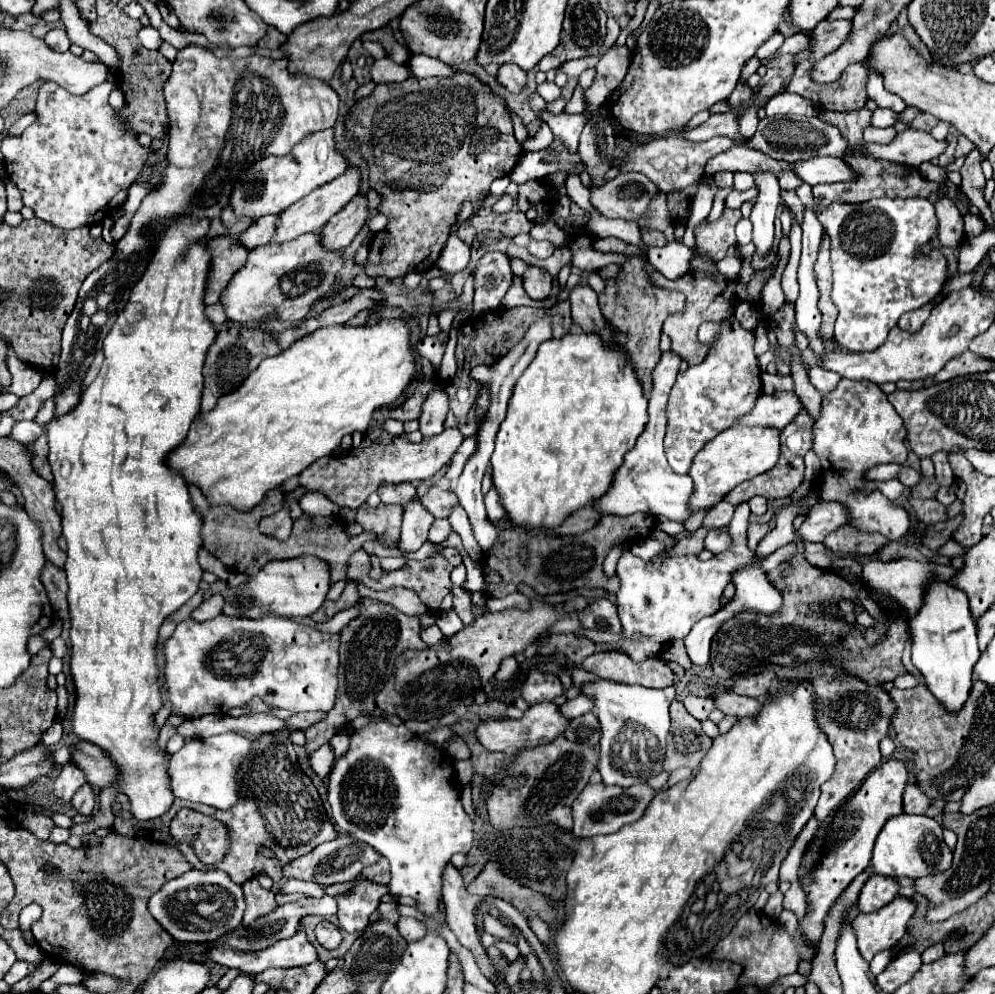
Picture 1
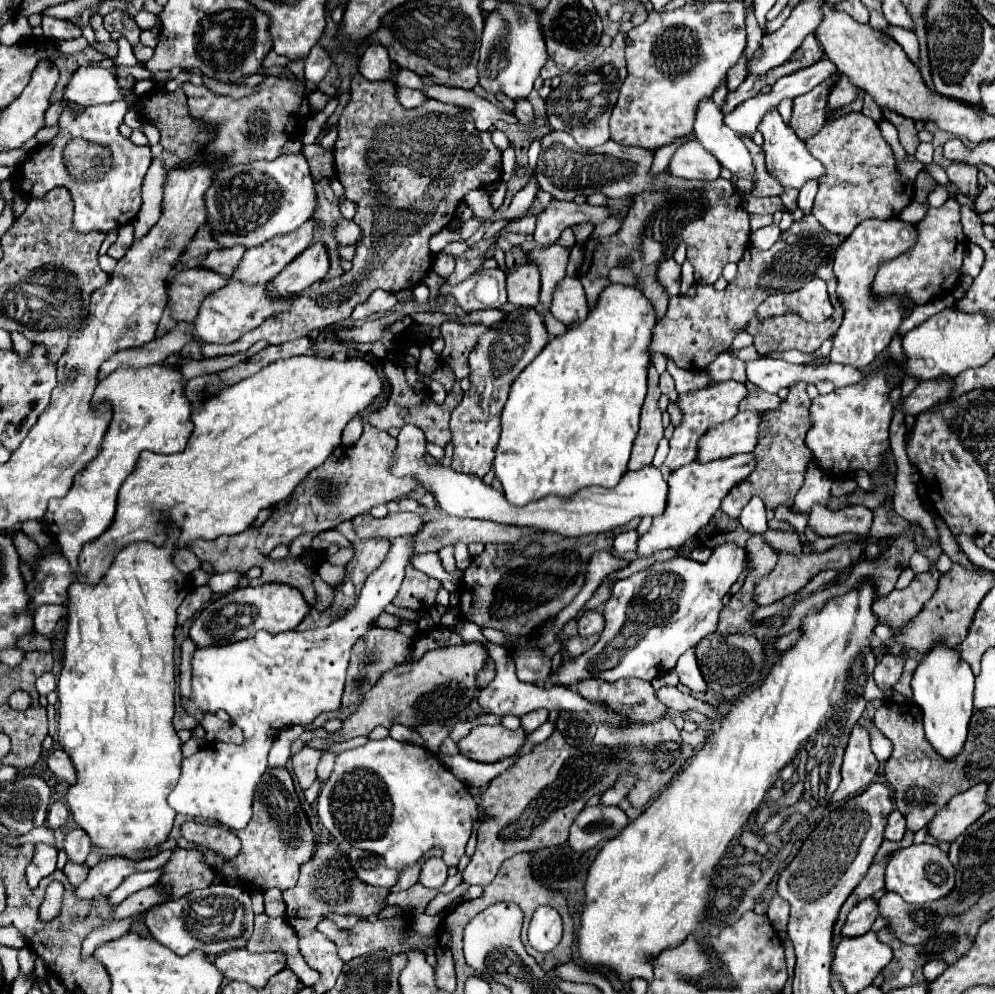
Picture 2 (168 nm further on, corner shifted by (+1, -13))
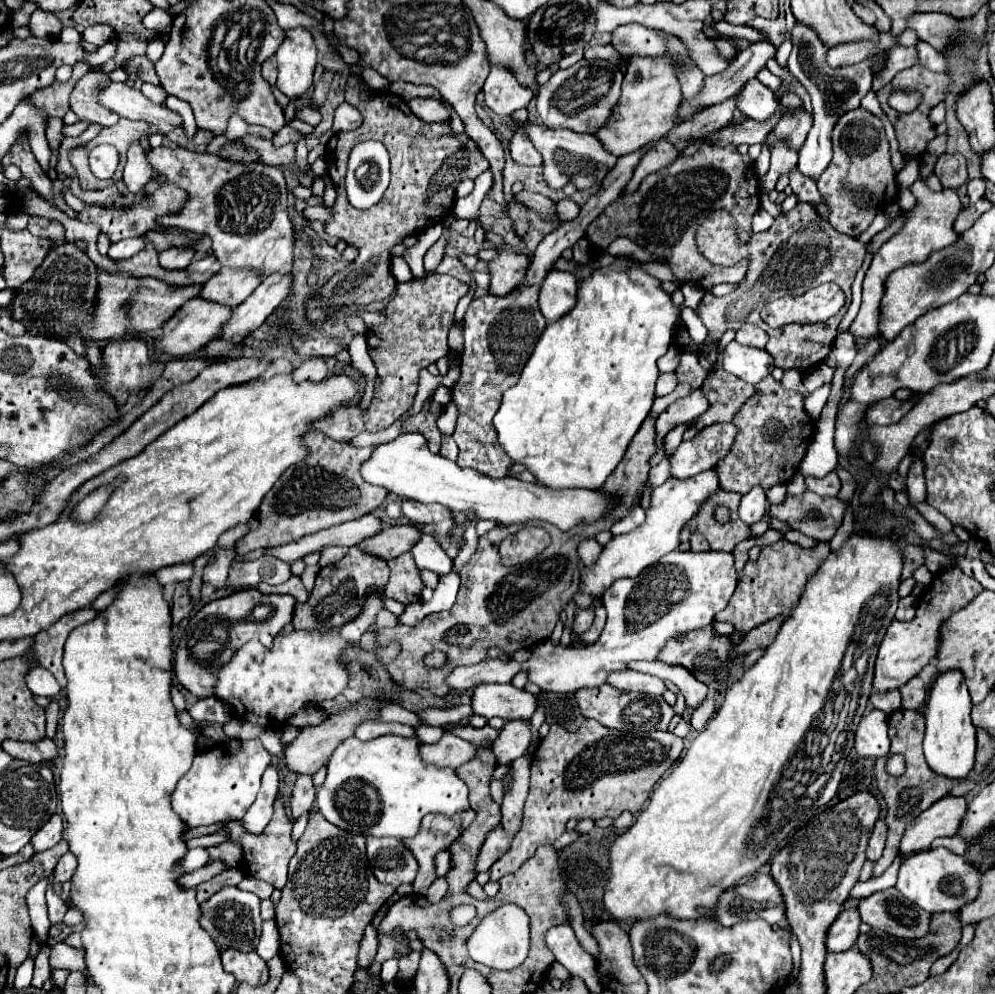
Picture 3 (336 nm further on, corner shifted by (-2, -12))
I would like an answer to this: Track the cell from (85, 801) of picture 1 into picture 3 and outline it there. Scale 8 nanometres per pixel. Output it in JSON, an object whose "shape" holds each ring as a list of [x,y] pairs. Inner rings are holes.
{"shape":[[[68,851],[68,853],[58,861],[58,865],[56,865],[56,869],[54,869],[54,875],[52,875],[52,881],[54,881],[54,883],[66,883],[66,881],[70,881],[74,869],[76,869],[76,857],[72,857],[72,853]]]}

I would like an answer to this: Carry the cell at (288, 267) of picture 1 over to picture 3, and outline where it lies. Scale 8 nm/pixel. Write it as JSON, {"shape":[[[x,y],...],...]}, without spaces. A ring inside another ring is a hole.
{"shape":[[[194,297],[188,303],[184,303],[176,315],[172,315],[168,319],[168,323],[164,323],[162,327],[162,337],[154,341],[154,351],[156,353],[168,353],[174,357],[184,357],[190,353],[196,353],[198,349],[202,349],[208,341],[212,341],[218,333],[220,327],[230,319],[232,307],[224,307],[212,301],[204,301],[202,297]]]}

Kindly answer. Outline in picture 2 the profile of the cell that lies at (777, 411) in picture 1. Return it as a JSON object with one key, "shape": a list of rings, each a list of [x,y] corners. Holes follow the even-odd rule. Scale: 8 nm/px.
{"shape":[[[757,410],[739,412],[733,420],[711,428],[699,442],[699,462],[727,458],[731,454],[753,452],[761,436],[763,414]]]}

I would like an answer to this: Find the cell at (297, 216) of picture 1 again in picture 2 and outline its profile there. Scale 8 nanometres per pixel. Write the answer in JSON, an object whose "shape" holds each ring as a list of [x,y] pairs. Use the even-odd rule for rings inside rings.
{"shape":[[[309,218],[305,226],[285,234],[285,238],[273,238],[261,246],[253,246],[245,252],[233,278],[245,280],[249,284],[273,280],[291,260],[295,260],[311,242],[317,230],[317,220]]]}

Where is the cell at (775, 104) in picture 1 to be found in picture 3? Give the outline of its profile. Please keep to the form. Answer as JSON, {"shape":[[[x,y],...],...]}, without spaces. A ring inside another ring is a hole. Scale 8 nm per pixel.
{"shape":[[[767,68],[762,69],[756,76],[764,85],[776,92],[781,85],[781,78],[773,75]]]}

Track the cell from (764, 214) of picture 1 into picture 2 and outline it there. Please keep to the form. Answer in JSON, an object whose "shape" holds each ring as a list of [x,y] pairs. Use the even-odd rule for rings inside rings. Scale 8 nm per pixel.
{"shape":[[[713,100],[699,104],[695,118],[695,136],[715,158],[737,178],[747,178],[755,184],[755,164],[741,136],[723,124],[721,110]]]}

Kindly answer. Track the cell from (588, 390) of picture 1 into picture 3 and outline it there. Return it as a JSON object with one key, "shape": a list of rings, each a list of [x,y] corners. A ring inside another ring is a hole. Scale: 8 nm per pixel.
{"shape":[[[630,255],[616,257],[612,265],[584,277],[578,283],[576,301],[574,309],[544,329],[518,383],[504,393],[494,419],[502,449],[516,463],[524,463],[538,485],[548,489],[564,489],[566,485],[598,489],[604,485],[624,457],[624,449],[636,429],[640,429],[650,413],[654,385],[660,375],[656,361],[668,351],[672,331],[682,313],[680,307],[672,305],[662,283],[646,273]]]}

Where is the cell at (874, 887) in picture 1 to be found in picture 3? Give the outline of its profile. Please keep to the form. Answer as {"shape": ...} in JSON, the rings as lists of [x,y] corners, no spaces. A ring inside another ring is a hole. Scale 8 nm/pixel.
{"shape":[[[856,909],[842,911],[836,917],[834,925],[828,927],[826,951],[840,953],[840,951],[848,951],[850,947],[854,947],[854,943],[858,939],[858,925],[860,925],[860,915]]]}

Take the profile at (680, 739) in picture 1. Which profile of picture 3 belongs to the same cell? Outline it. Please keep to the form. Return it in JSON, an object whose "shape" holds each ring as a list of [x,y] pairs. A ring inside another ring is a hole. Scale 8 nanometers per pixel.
{"shape":[[[586,719],[576,731],[550,725],[548,735],[532,755],[530,793],[524,807],[522,827],[516,833],[510,851],[492,865],[490,879],[498,881],[520,869],[540,845],[552,845],[564,833],[570,819],[616,819],[622,811],[634,815],[640,813],[654,783],[672,767],[682,749],[682,739],[668,731],[640,735],[618,733],[604,729],[594,719]]]}

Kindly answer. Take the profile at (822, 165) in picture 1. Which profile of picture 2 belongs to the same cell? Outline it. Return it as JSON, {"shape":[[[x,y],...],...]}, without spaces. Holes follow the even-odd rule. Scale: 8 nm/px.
{"shape":[[[777,110],[769,112],[759,130],[763,132],[763,150],[765,150],[765,160],[767,160],[767,170],[785,186],[785,188],[797,188],[801,190],[801,186],[805,186],[805,182],[815,180],[819,182],[825,176],[825,168],[821,166],[821,162],[817,162],[809,150],[805,148],[805,142],[801,142],[801,138],[797,138],[797,134],[793,134],[793,128],[789,128]]]}

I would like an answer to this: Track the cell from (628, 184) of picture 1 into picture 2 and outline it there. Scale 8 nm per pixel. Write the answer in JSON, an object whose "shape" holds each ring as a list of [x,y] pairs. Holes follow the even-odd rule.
{"shape":[[[551,202],[543,214],[537,216],[537,228],[533,232],[533,238],[541,246],[555,244],[561,236],[561,232],[567,226],[593,222],[601,224],[607,218],[611,218],[613,212],[607,206],[591,206],[591,204],[575,204],[575,202]]]}

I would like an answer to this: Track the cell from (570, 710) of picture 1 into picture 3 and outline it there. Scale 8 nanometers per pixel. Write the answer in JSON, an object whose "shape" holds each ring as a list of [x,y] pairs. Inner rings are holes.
{"shape":[[[364,721],[356,727],[356,737],[362,741],[386,735],[386,733],[394,733],[394,735],[402,735],[402,737],[416,737],[414,729],[410,725],[400,725],[400,723],[382,723],[382,721]]]}

